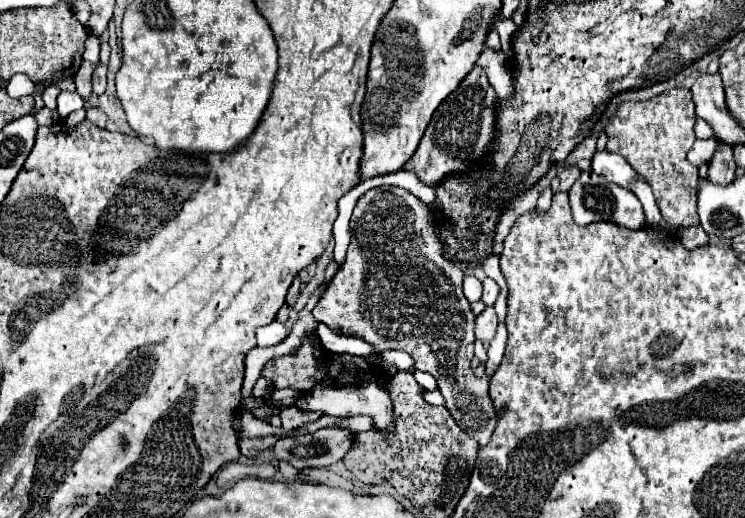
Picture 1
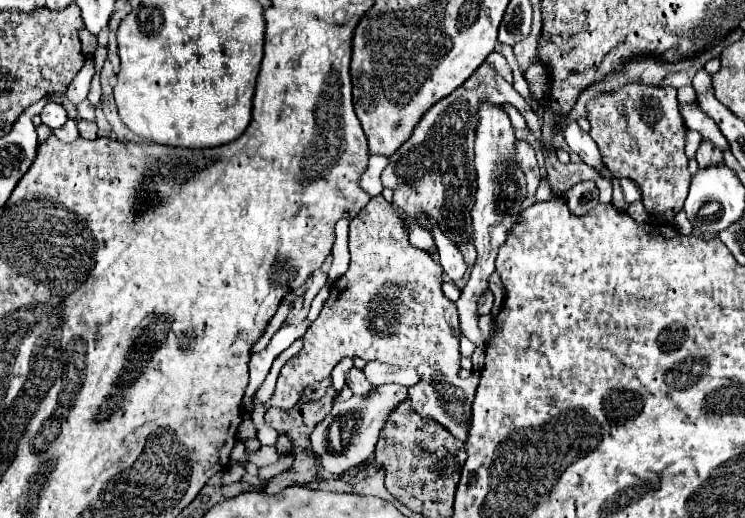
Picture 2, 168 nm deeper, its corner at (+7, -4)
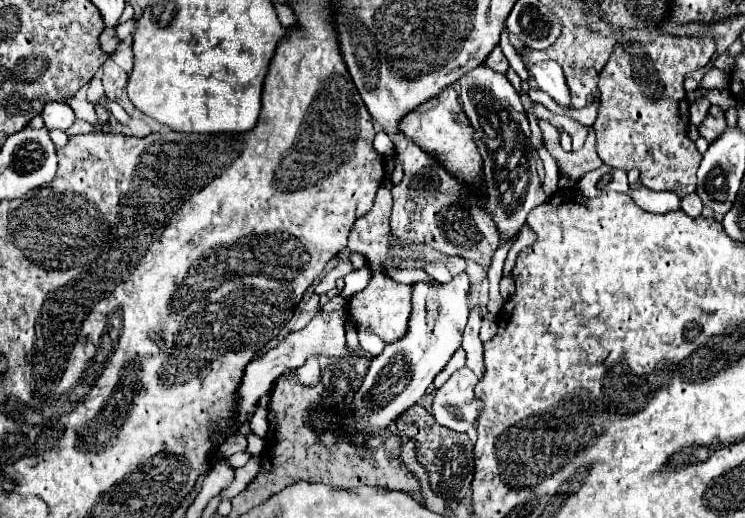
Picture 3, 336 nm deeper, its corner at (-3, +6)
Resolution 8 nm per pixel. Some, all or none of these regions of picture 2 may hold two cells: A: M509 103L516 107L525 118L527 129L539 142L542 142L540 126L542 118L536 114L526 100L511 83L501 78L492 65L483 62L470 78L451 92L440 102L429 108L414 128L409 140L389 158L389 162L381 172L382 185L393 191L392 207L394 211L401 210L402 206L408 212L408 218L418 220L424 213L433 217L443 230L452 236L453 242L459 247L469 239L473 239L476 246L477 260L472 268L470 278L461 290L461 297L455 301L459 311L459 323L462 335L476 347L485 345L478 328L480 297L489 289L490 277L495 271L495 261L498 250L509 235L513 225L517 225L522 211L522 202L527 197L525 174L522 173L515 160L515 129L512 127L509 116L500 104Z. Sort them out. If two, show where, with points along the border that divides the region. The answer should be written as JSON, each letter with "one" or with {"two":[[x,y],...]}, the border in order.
{"A":{"two":[[499,105],[484,101],[478,107],[473,147],[476,188],[470,211],[472,237]]}}

